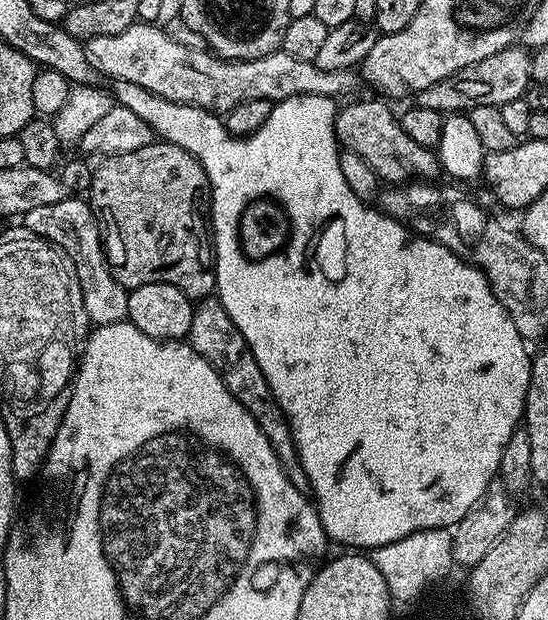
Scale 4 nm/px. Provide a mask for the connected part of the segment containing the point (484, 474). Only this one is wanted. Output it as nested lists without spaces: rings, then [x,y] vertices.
[[[118,80],[114,83],[113,97],[118,105],[137,112],[137,116],[141,116],[141,120],[148,122],[152,131],[162,141],[171,142],[175,146],[185,148],[194,158],[198,158],[200,164],[205,168],[207,185],[209,187],[209,230],[213,235],[213,261],[215,263],[217,299],[219,298],[220,304],[223,305],[220,306],[222,313],[231,317],[231,325],[236,326],[241,332],[245,346],[251,349],[248,350],[250,357],[255,358],[261,368],[261,372],[265,372],[265,380],[269,380],[271,394],[277,400],[277,404],[283,410],[285,417],[290,421],[293,440],[299,449],[299,462],[305,468],[305,476],[309,476],[310,493],[313,495],[314,505],[319,511],[319,519],[328,539],[332,543],[340,542],[343,548],[362,548],[364,551],[370,552],[376,550],[378,546],[393,544],[405,536],[416,534],[422,530],[441,530],[454,527],[459,523],[478,504],[483,493],[489,488],[489,484],[496,481],[499,465],[501,464],[501,452],[505,452],[505,444],[509,444],[509,436],[513,436],[513,432],[520,429],[523,422],[523,409],[525,408],[527,389],[531,379],[532,355],[530,353],[527,354],[528,343],[521,336],[521,332],[517,332],[517,324],[513,324],[509,312],[505,312],[505,308],[497,300],[497,296],[493,292],[487,277],[476,266],[471,265],[467,259],[460,258],[459,255],[454,254],[447,246],[439,245],[438,241],[431,239],[430,242],[427,238],[414,238],[403,227],[406,225],[398,217],[392,216],[390,213],[387,215],[382,214],[379,210],[374,210],[371,204],[355,195],[353,188],[349,188],[349,184],[345,184],[345,176],[341,176],[341,168],[339,167],[341,147],[335,136],[337,102],[334,98],[321,96],[320,94],[298,94],[292,98],[285,98],[282,102],[272,105],[265,124],[261,124],[261,128],[257,128],[257,132],[247,135],[246,138],[237,138],[234,134],[227,131],[224,119],[220,115],[210,110],[202,110],[199,106],[190,106],[184,102],[165,100],[165,96],[157,96],[137,84],[129,84],[129,80]]]

